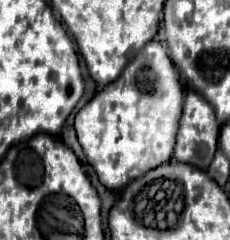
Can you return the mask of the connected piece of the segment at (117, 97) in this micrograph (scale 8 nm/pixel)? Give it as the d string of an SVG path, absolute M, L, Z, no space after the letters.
M150 41L126 65L116 83L96 93L76 113L76 135L98 181L108 191L122 191L130 181L172 159L178 121L182 117L184 91L176 69L158 41Z

